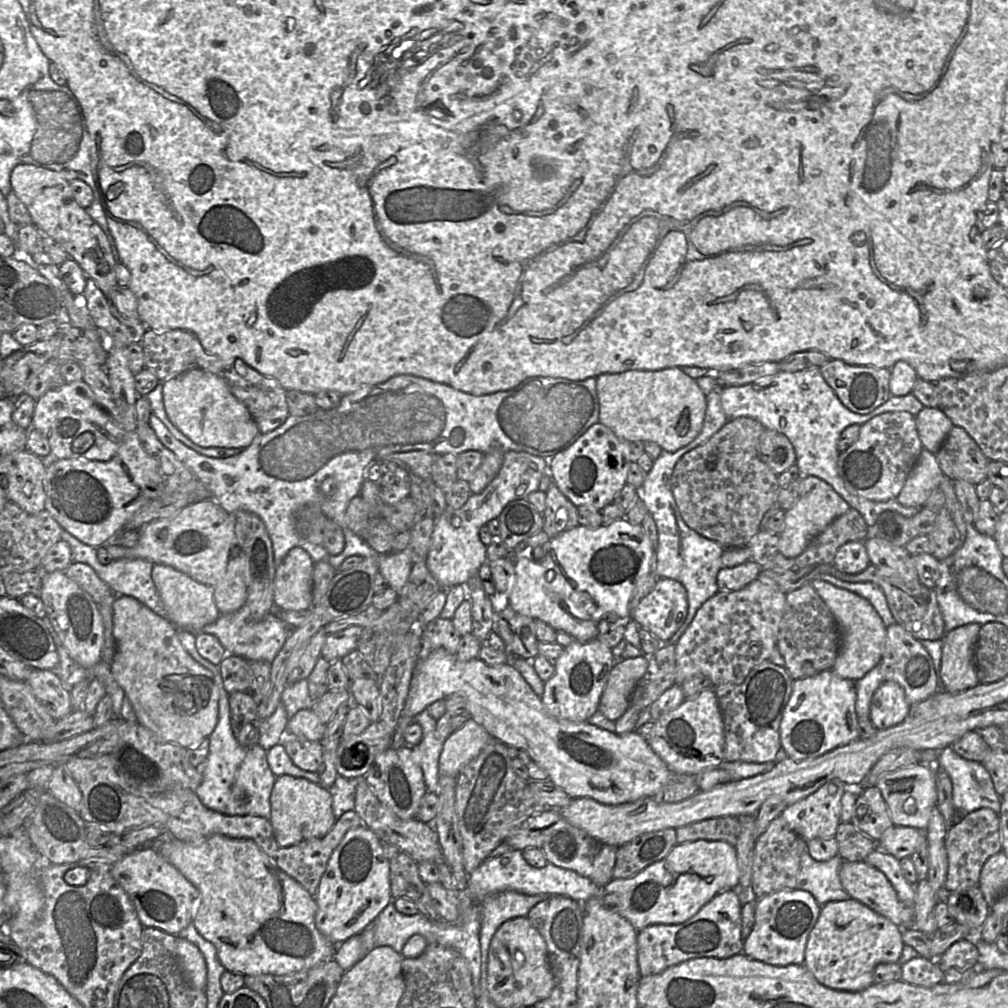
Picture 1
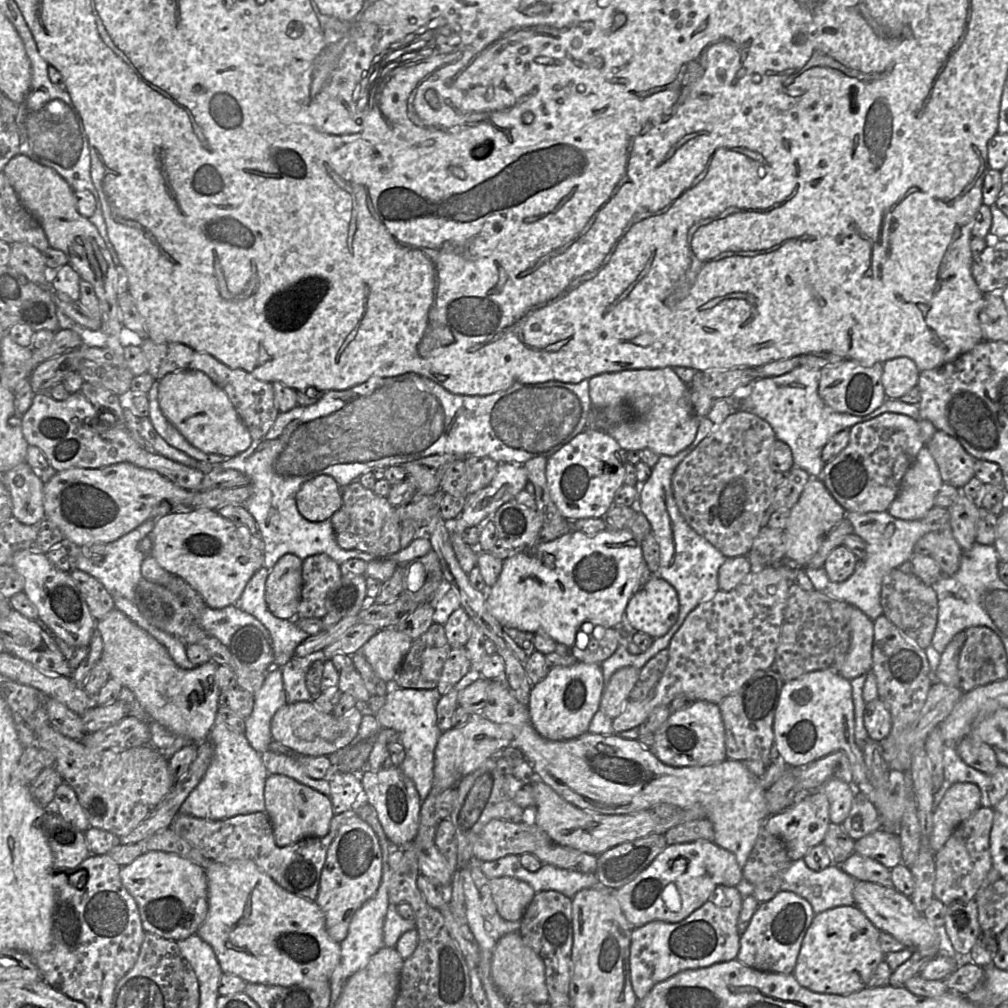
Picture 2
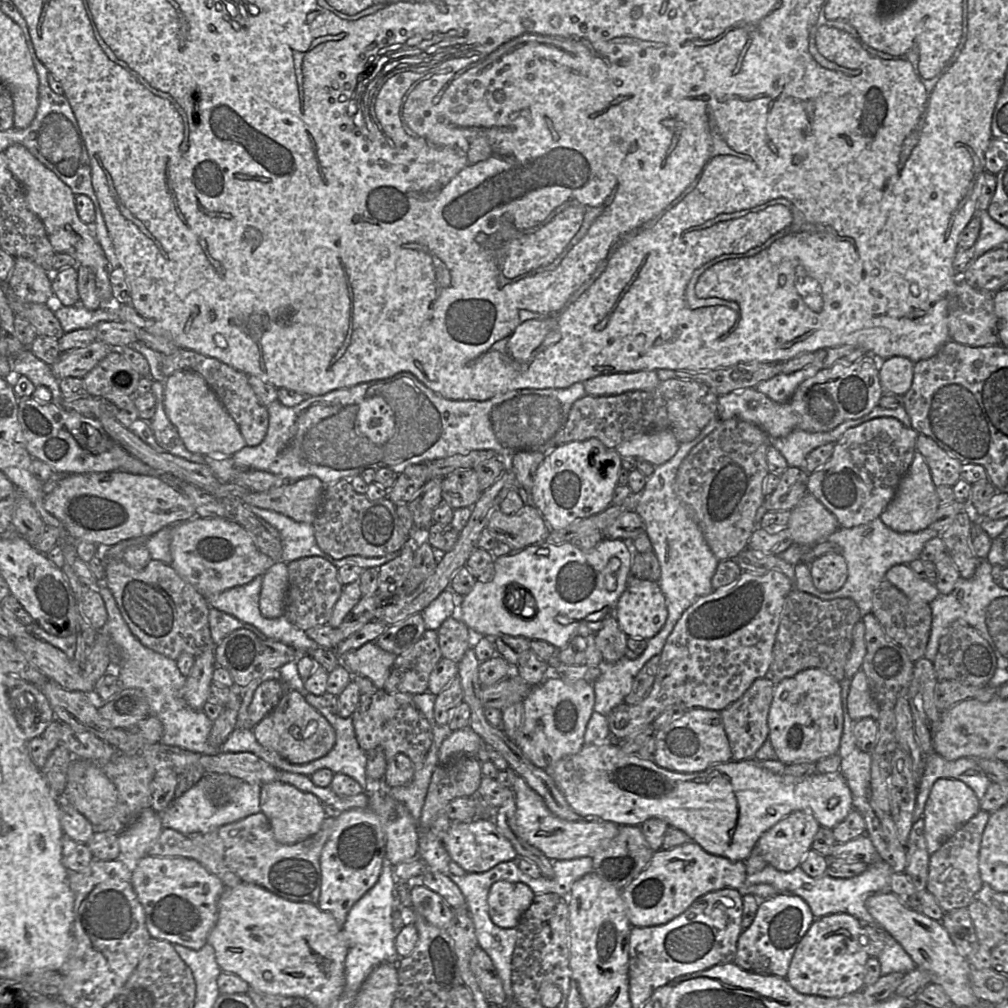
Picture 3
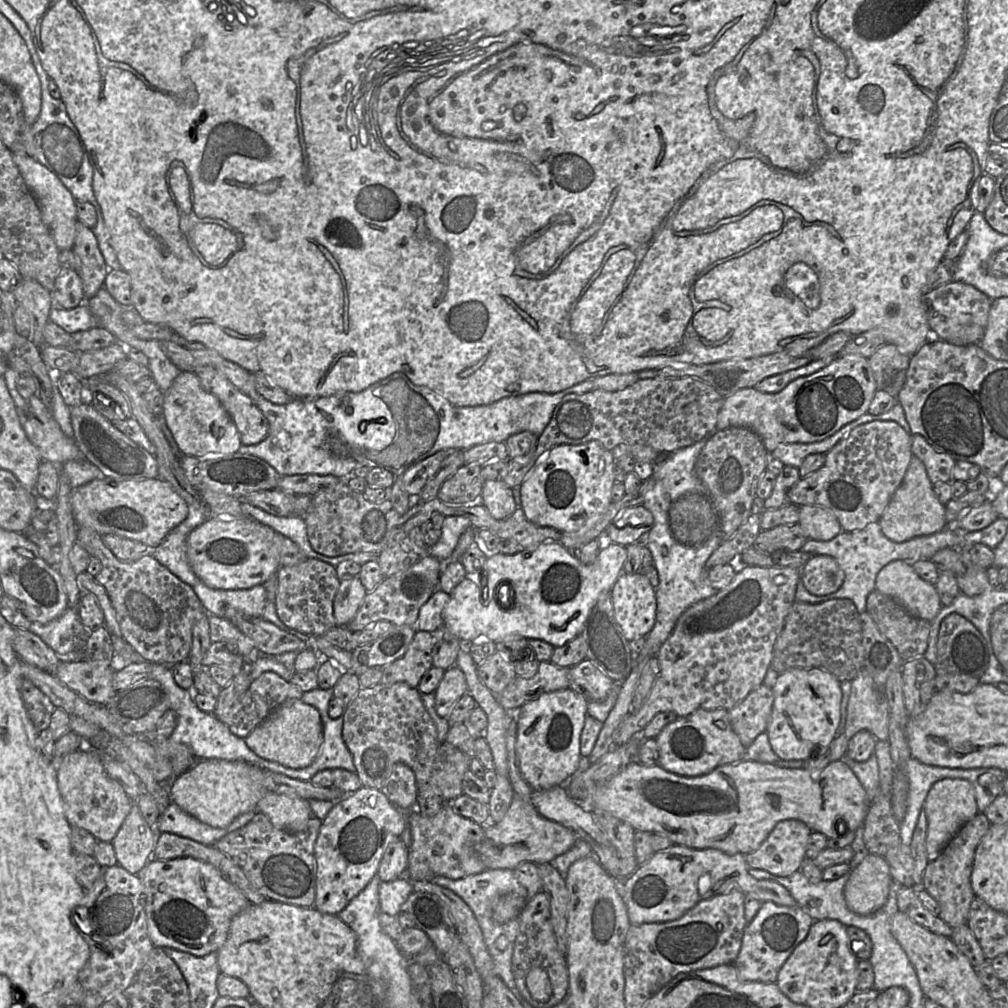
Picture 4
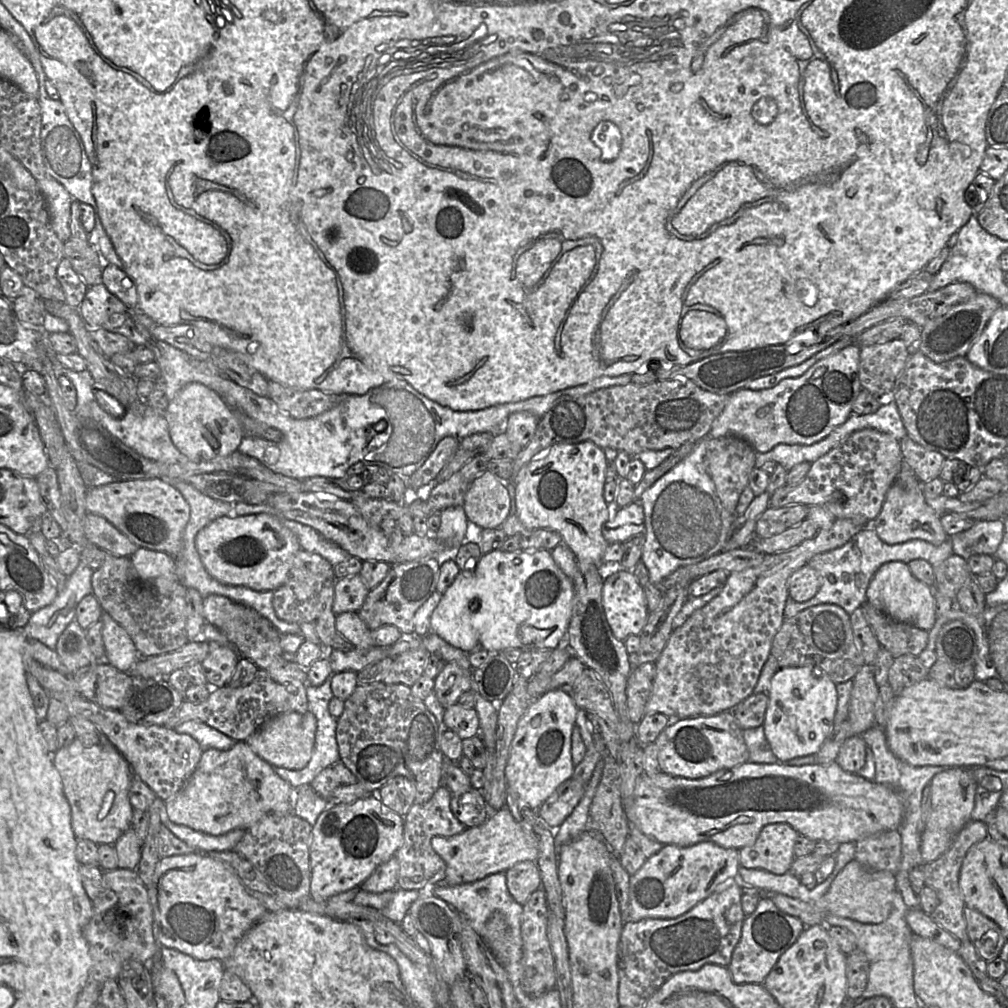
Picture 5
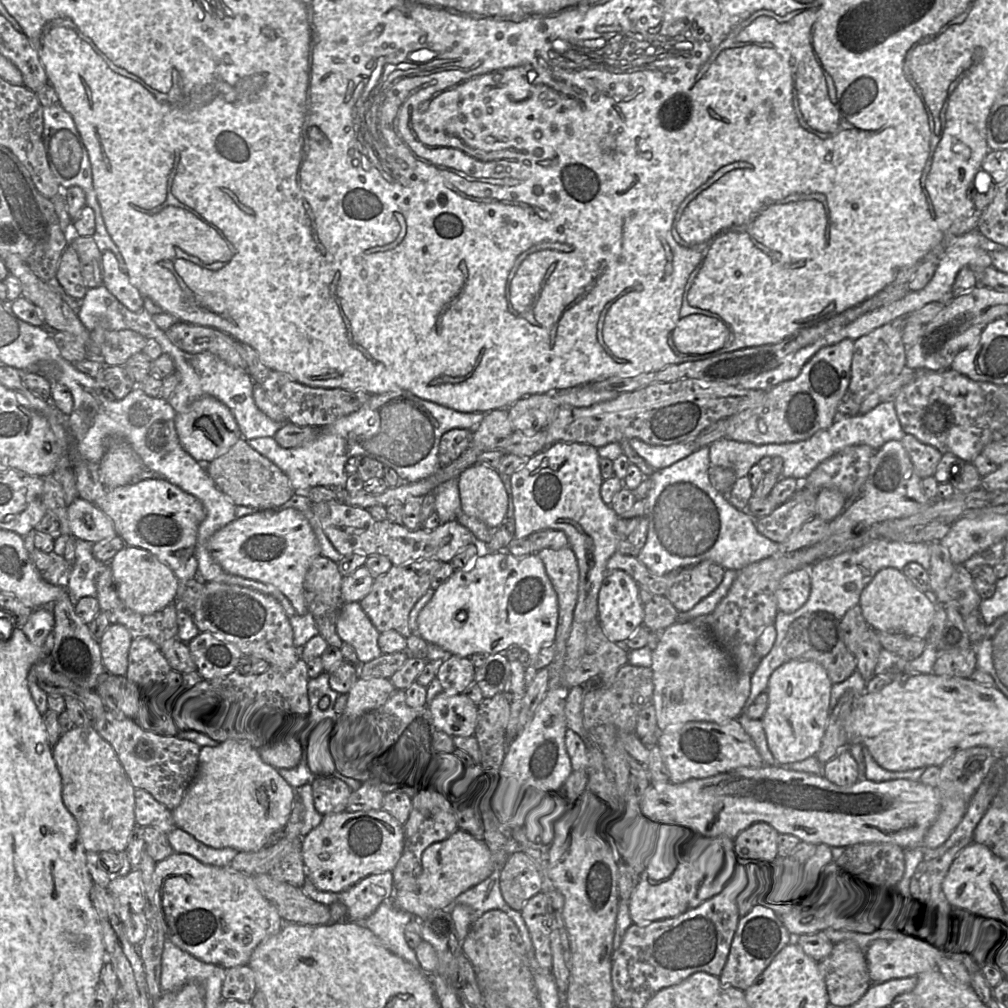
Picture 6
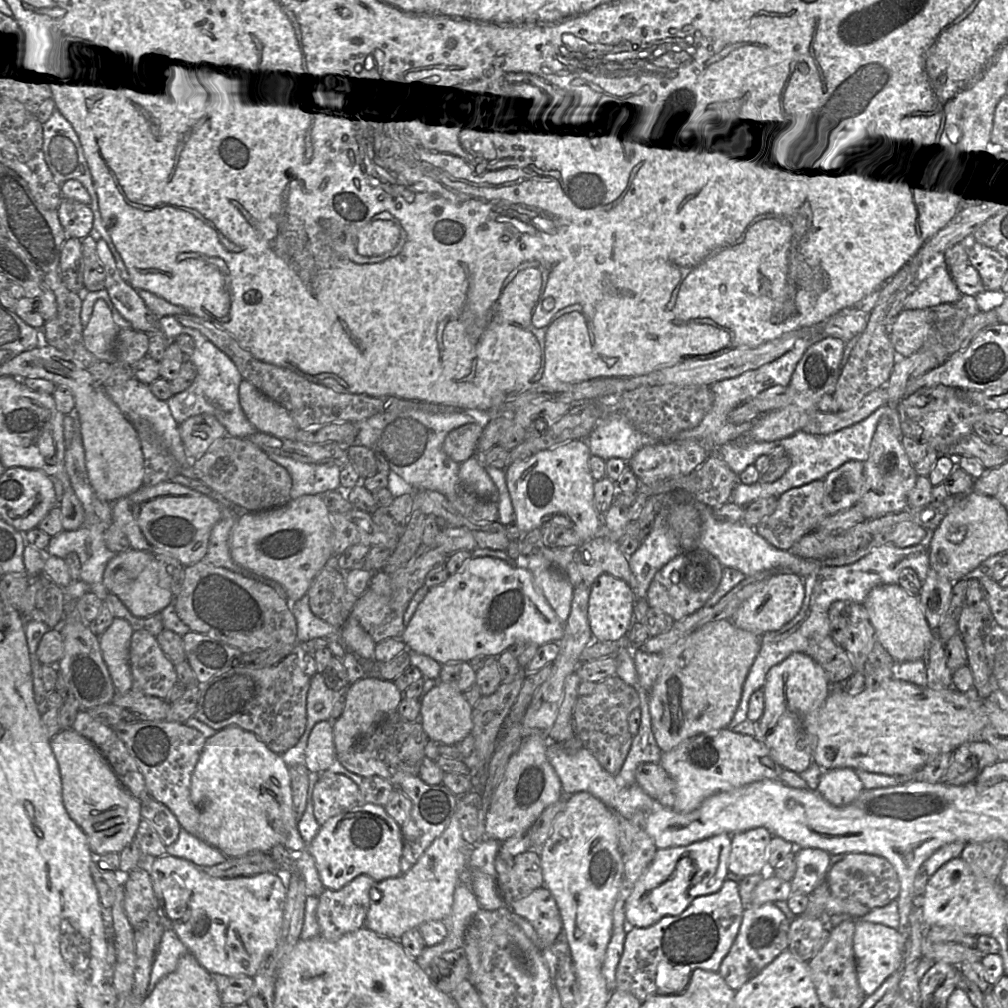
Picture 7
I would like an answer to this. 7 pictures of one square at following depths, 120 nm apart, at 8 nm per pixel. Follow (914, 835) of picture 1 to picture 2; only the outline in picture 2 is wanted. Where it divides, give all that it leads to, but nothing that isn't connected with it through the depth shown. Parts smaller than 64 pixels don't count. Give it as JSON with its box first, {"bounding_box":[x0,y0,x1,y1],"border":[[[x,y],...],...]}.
{"bounding_box":[854,829,902,869],"border":[[[879,829],[855,841],[854,853],[893,869],[902,861],[900,839],[895,830]]]}

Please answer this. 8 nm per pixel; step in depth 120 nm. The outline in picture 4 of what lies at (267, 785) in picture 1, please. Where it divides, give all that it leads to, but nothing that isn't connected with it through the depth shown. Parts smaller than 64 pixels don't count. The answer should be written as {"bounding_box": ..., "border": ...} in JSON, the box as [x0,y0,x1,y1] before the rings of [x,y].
{"bounding_box":[157,801,257,845],"border":[[[171,801],[160,815],[157,826],[161,832],[171,832],[205,845],[214,845],[228,833],[249,823],[257,812],[257,809],[246,812],[239,815],[227,827],[217,828],[201,822]]]}

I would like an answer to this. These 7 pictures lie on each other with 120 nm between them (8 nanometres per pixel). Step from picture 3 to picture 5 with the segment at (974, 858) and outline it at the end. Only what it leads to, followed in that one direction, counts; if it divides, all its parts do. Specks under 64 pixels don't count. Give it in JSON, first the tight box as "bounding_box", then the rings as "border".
{"bounding_box":[922,820,986,943],"border":[[[970,820],[960,830],[951,846],[945,853],[943,853],[938,859],[929,863],[924,863],[922,866],[925,886],[931,887],[936,892],[938,898],[937,907],[930,914],[931,918],[936,924],[959,939],[961,943],[970,940],[964,917],[964,909],[966,904],[959,886],[959,873],[962,862],[969,849],[976,843],[984,840],[986,837],[986,823],[984,821]]]}

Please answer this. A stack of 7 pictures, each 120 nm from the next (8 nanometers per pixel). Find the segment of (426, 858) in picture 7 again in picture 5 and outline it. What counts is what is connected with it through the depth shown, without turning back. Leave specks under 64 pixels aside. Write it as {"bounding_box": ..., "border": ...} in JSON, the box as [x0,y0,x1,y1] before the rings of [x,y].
{"bounding_box":[431,807,538,886],"border":[[[506,807],[495,812],[483,824],[466,828],[460,834],[433,837],[431,846],[446,864],[445,877],[438,884],[447,886],[474,882],[500,871],[505,872],[521,861],[536,862],[538,857],[534,839],[524,832]]]}

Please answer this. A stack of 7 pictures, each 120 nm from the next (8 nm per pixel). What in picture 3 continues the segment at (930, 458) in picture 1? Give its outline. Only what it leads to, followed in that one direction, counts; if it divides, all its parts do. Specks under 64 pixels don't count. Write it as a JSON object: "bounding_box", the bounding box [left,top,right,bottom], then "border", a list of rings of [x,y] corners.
{"bounding_box":[879,451,939,532],"border":[[[916,451],[908,471],[899,483],[894,498],[879,517],[886,526],[896,532],[917,532],[930,526],[939,507],[939,498],[929,466],[924,456]]]}

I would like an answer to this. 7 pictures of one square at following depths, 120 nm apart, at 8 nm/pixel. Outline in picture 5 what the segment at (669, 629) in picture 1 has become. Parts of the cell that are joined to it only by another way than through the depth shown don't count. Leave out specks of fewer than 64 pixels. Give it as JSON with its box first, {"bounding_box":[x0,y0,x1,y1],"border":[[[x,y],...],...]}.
{"bounding_box":[602,564,649,641],"border":[[[606,564],[607,577],[603,580],[602,604],[607,622],[613,635],[620,641],[625,641],[631,635],[639,635],[647,623],[649,611],[643,587],[631,570],[625,570],[620,564]]]}

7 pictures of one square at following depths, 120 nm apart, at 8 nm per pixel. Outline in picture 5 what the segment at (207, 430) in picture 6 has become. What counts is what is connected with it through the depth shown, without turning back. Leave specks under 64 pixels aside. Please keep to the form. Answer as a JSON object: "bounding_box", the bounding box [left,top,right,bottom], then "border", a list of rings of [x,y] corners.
{"bounding_box":[164,382,245,462],"border":[[[191,382],[183,386],[164,412],[176,448],[194,462],[210,461],[238,451],[245,437],[241,422],[225,400],[207,386]]]}

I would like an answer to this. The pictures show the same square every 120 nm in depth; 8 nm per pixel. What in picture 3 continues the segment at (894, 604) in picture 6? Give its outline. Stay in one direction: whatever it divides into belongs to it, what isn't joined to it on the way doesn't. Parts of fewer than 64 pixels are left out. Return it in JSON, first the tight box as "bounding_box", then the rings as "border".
{"bounding_box":[885,564,940,604],"border":[[[908,564],[894,565],[887,571],[885,579],[914,601],[930,604],[940,593],[935,584],[921,578]]]}

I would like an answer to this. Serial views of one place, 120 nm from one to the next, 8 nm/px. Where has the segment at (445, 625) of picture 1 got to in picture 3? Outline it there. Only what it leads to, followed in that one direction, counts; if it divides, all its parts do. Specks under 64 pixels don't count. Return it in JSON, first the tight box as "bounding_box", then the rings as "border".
{"bounding_box":[382,630,442,694],"border":[[[427,630],[407,651],[397,656],[382,689],[420,694],[428,690],[429,677],[442,658],[437,630]]]}

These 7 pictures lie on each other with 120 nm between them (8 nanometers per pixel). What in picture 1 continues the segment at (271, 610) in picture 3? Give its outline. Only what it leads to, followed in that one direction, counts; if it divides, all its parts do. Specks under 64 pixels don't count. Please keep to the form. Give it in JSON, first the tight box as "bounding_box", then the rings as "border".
{"bounding_box":[274,547,313,611],"border":[[[295,547],[289,550],[275,572],[274,605],[277,611],[305,611],[311,608],[313,566],[312,559],[303,549]]]}

